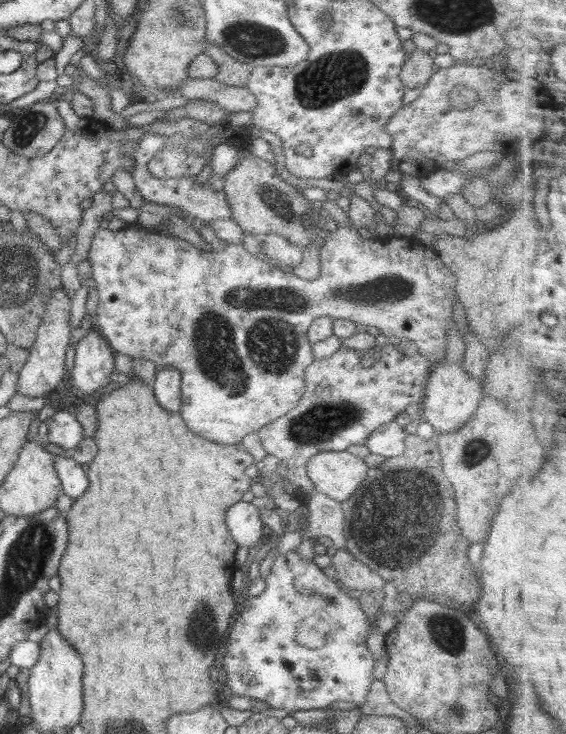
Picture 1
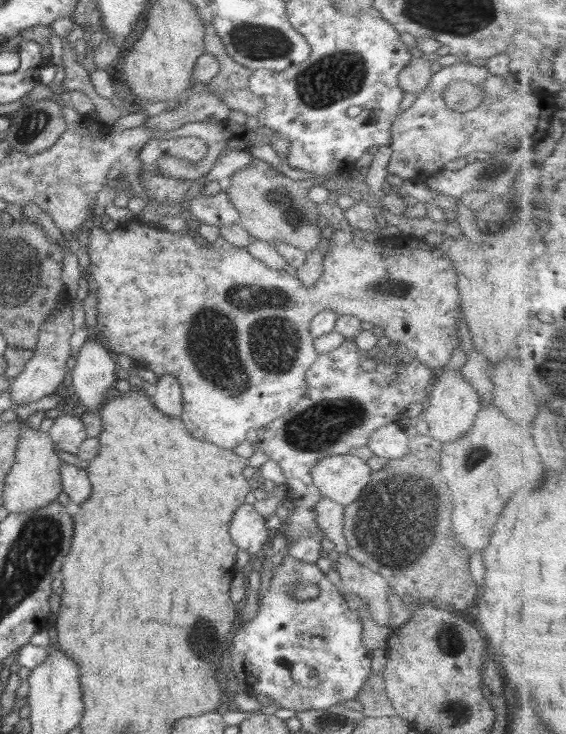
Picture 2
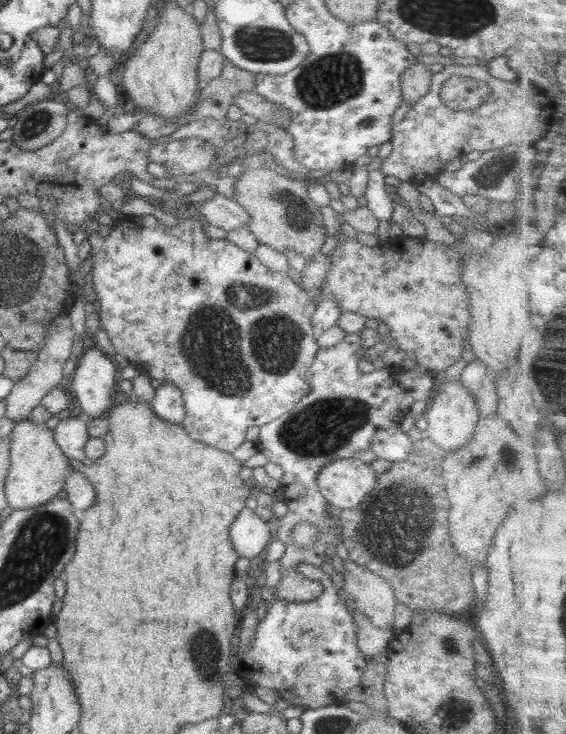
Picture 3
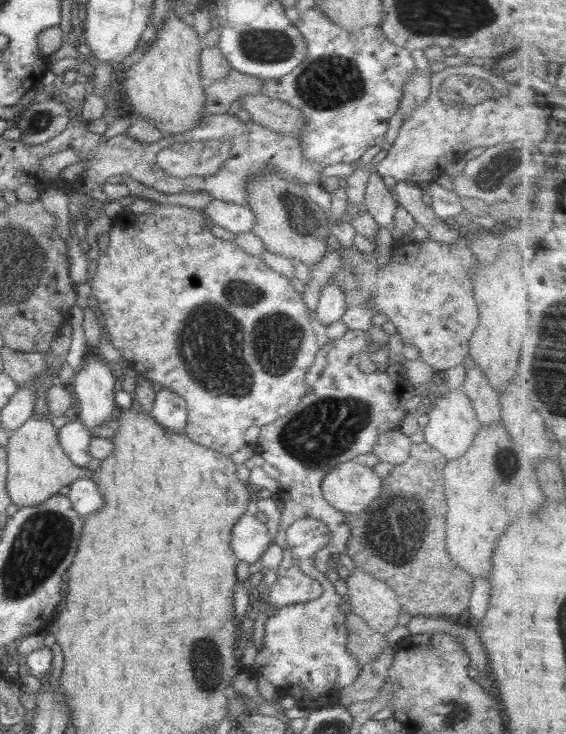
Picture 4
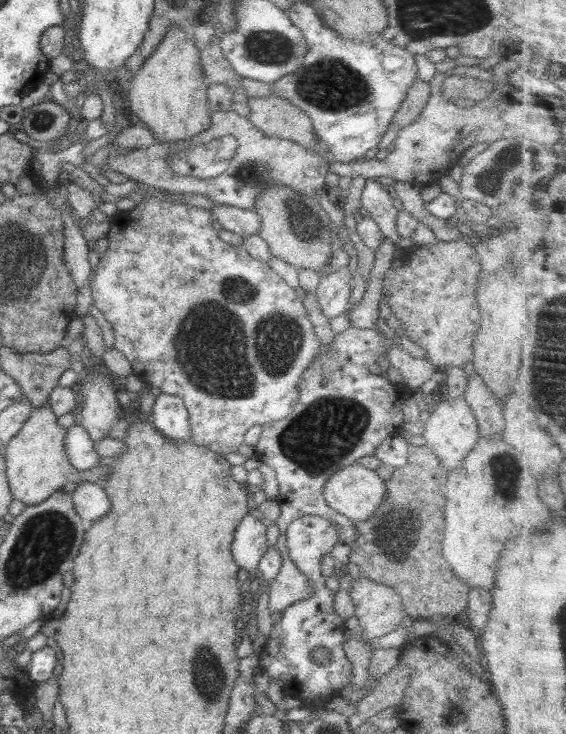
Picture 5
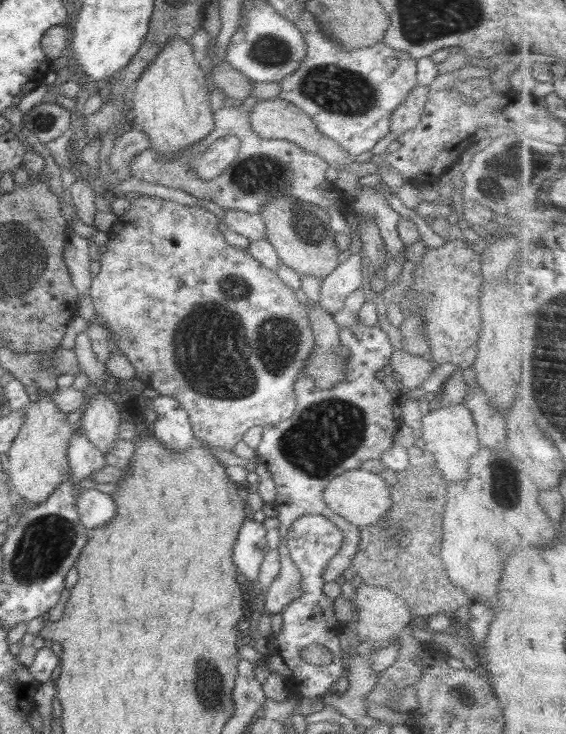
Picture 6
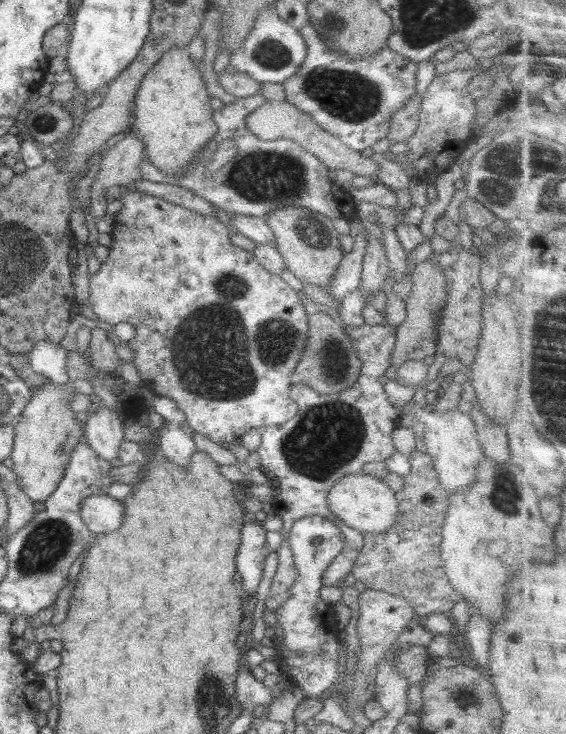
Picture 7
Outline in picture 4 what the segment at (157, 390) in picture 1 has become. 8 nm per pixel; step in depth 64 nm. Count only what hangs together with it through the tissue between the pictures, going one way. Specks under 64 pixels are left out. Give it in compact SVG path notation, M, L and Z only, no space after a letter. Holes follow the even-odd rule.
M160 389L155 394L150 416L168 433L184 435L188 424L186 401L174 390Z

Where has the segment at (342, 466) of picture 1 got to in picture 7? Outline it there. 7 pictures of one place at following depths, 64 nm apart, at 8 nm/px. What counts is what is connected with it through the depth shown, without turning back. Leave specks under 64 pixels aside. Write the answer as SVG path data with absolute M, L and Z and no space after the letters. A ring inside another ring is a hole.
M366 472L348 474L348 476L340 478L330 488L326 500L328 508L342 522L363 535L374 534L374 536L378 536L378 534L384 534L398 520L398 499L395 497L395 492L382 479L374 478Z

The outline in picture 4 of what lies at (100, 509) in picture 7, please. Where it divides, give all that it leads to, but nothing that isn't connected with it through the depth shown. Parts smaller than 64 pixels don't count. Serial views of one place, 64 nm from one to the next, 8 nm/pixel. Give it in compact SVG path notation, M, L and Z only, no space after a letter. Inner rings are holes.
M76 478L72 484L69 484L66 496L72 503L73 509L83 518L98 512L106 504L96 481L89 478Z

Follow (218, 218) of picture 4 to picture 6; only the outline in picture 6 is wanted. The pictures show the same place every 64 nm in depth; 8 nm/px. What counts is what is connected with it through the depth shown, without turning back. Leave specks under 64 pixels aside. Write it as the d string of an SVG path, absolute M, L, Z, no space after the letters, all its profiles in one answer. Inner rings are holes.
M224 210L222 213L222 226L237 232L240 239L244 241L266 239L266 223L260 214L250 214L242 210Z

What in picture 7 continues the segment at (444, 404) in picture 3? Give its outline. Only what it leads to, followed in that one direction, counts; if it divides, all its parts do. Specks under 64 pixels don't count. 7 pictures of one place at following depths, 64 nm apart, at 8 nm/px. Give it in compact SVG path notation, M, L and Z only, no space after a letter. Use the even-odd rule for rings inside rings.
M414 402L412 406L413 412L416 412L417 421L421 421L426 426L423 433L425 452L434 462L434 470L438 474L438 480L442 484L442 488L450 494L454 492L464 492L466 488L470 488L476 482L476 466L484 460L484 452L478 444L478 436L476 436L476 426L474 422L466 416L468 412L462 412L460 408L450 410L450 412L442 412L438 414L433 409L422 408L418 403ZM466 424L466 430L456 430L460 426Z

